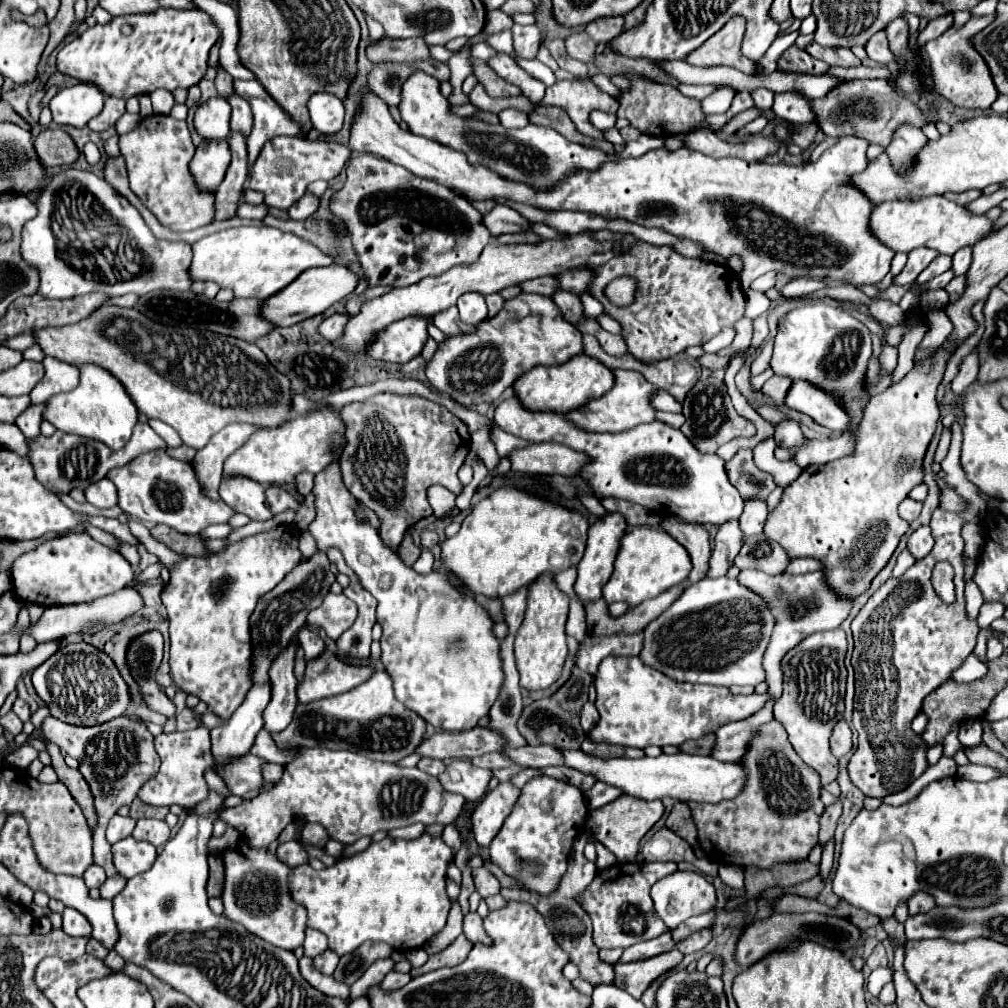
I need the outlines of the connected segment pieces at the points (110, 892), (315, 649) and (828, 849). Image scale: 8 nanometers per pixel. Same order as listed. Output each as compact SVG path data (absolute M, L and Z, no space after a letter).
M123 877L107 879L107 881L103 883L103 887L101 887L101 897L103 897L103 899L113 899L113 897L125 887L125 883L127 883L127 879L123 879Z
M303 627L303 629L297 631L297 641L299 641L299 645L303 647L307 661L309 661L309 659L315 659L315 657L321 655L323 649L325 649L325 641L323 641L313 629L309 629L309 627Z
M830 839L822 850L819 874L826 880L832 869L834 860L835 839Z

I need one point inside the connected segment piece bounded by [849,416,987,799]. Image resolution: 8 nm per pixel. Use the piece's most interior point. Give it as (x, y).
(907, 641)

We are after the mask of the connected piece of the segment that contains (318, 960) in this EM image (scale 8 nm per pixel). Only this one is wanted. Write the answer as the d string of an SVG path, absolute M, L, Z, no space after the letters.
M323 951L323 955L317 955L315 959L313 959L313 963L315 963L315 967L319 969L319 971L323 971L325 975L331 975L333 971L335 971L335 967L337 967L337 963L339 963L339 955L335 955L335 951Z

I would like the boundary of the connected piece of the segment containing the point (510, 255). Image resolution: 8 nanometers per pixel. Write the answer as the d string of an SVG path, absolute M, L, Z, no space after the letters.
M579 233L579 235L565 235L561 241L549 241L543 239L537 245L499 245L499 243L489 243L477 261L469 265L455 265L449 271L435 275L435 277L425 277L419 283L401 287L401 289L391 289L387 295L377 297L373 301L363 303L359 315L349 319L345 333L341 339L333 343L335 349L347 351L353 355L361 355L367 351L367 347L375 341L377 333L387 329L391 323L411 317L411 315L429 315L429 313L439 313L457 303L457 299L463 293L475 291L481 295L497 293L503 287L509 285L519 285L521 281L543 277L543 275L555 275L555 271L563 271L563 267L597 267L599 263L605 263L611 259L611 255L617 255L619 247L605 241L597 243L591 233Z

